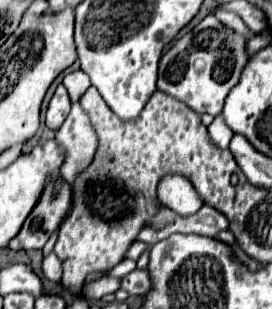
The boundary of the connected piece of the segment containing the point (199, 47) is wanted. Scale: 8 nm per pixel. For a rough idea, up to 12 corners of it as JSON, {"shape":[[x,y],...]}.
{"shape":[[206,16],[162,56],[156,86],[216,116],[246,38]]}

